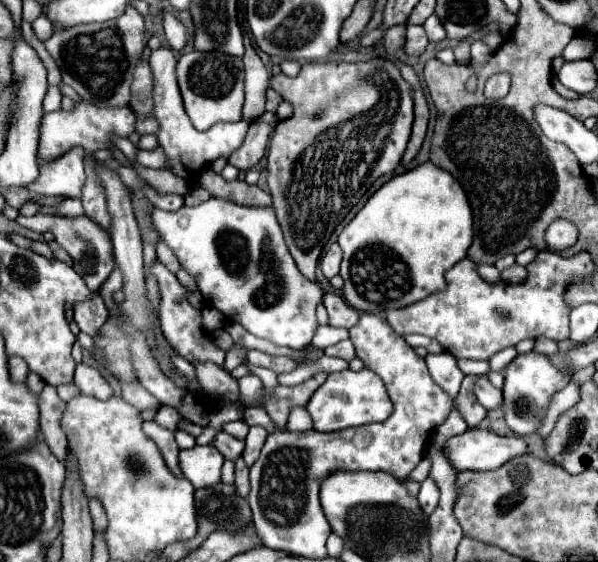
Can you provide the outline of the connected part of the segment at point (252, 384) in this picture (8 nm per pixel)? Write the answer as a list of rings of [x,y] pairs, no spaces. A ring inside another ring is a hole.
[[[249,373],[249,375],[245,375],[245,377],[239,379],[239,389],[243,393],[243,401],[245,401],[247,407],[251,407],[251,405],[257,403],[261,387],[263,387],[263,383],[261,383],[261,379],[257,375]]]

